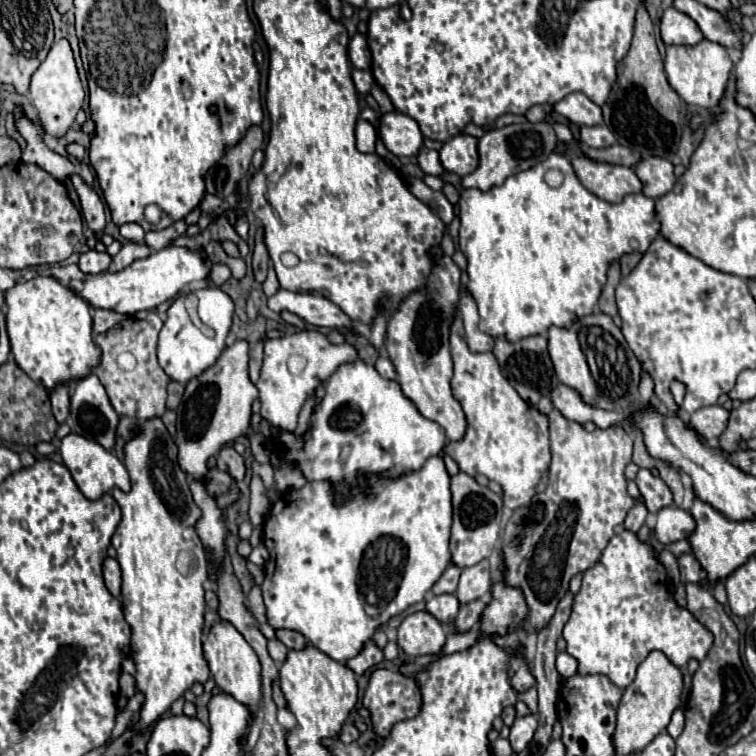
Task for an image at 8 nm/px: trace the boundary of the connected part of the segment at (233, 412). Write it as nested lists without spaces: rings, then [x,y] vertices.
[[[235,340],[235,344],[231,344],[231,346],[227,346],[227,348],[225,348],[225,350],[223,350],[223,354],[221,354],[221,358],[219,358],[219,360],[217,360],[217,362],[215,362],[215,366],[211,366],[211,368],[209,368],[209,370],[205,370],[205,372],[203,372],[203,374],[199,374],[199,376],[197,376],[197,378],[191,378],[191,380],[189,380],[189,382],[187,382],[187,386],[185,386],[185,392],[183,392],[183,400],[181,400],[181,404],[179,404],[179,408],[177,408],[177,410],[175,410],[175,412],[177,412],[177,434],[175,434],[175,442],[177,442],[177,446],[179,446],[179,464],[181,464],[181,468],[183,468],[183,470],[185,470],[185,472],[187,472],[187,474],[189,474],[189,476],[193,476],[193,478],[197,478],[197,480],[199,480],[199,478],[203,478],[203,476],[205,476],[205,474],[207,474],[207,460],[209,460],[209,458],[211,458],[211,456],[215,456],[215,454],[217,454],[217,452],[219,452],[219,450],[221,450],[221,448],[223,448],[223,446],[227,446],[227,444],[231,444],[231,442],[235,442],[235,440],[237,440],[237,438],[241,438],[241,436],[247,436],[247,438],[249,438],[249,440],[251,440],[251,452],[253,452],[253,458],[255,458],[255,460],[257,460],[257,462],[261,462],[261,464],[270,464],[270,465],[271,465],[271,466],[272,466],[272,468],[273,468],[273,470],[274,470],[274,472],[275,472],[275,473],[274,473],[274,480],[275,480],[275,484],[277,484],[277,485],[275,485],[275,486],[277,486],[277,492],[280,492],[280,493],[279,493],[279,494],[280,494],[280,495],[281,495],[281,494],[287,494],[287,493],[286,493],[286,492],[289,492],[289,491],[291,491],[291,490],[294,490],[294,489],[295,489],[295,490],[297,490],[297,489],[299,489],[299,488],[302,488],[302,486],[304,486],[304,485],[305,485],[305,484],[306,484],[306,483],[307,483],[307,480],[306,480],[306,479],[305,479],[305,478],[304,478],[304,476],[302,476],[302,473],[301,473],[301,472],[300,472],[300,471],[299,471],[299,470],[298,470],[298,469],[297,469],[297,468],[296,468],[296,467],[295,467],[295,470],[294,470],[294,467],[292,467],[292,466],[287,466],[287,467],[283,467],[283,468],[275,468],[275,466],[273,466],[273,465],[272,465],[272,464],[271,464],[271,459],[270,459],[270,453],[271,453],[271,452],[270,452],[270,450],[269,450],[269,446],[267,446],[267,440],[265,440],[265,438],[263,438],[263,436],[261,436],[261,434],[259,434],[259,432],[255,432],[255,430],[253,430],[253,428],[251,428],[251,404],[253,404],[253,400],[255,400],[255,398],[257,398],[257,396],[259,396],[259,392],[257,392],[257,386],[255,386],[255,384],[253,384],[253,382],[251,382],[251,380],[249,380],[249,366],[247,366],[247,364],[249,364],[249,344],[247,344],[247,342],[245,342],[245,340]]]

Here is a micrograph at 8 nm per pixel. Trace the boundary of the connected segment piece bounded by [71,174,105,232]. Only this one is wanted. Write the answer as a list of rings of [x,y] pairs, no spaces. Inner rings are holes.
[[[79,174],[71,176],[71,184],[73,184],[73,188],[79,196],[81,212],[83,212],[83,218],[85,218],[87,226],[93,232],[101,232],[105,228],[105,206],[99,200],[97,192],[91,186],[87,186]]]

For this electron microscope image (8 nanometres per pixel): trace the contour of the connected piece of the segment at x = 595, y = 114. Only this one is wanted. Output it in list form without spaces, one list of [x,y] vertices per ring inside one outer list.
[[[581,92],[569,94],[561,102],[557,102],[555,112],[559,112],[561,116],[579,126],[597,126],[603,122],[601,108]]]

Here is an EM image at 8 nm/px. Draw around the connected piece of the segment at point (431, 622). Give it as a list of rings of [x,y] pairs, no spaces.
[[[425,610],[409,614],[397,630],[397,644],[407,656],[437,654],[445,646],[445,638],[443,624]]]

